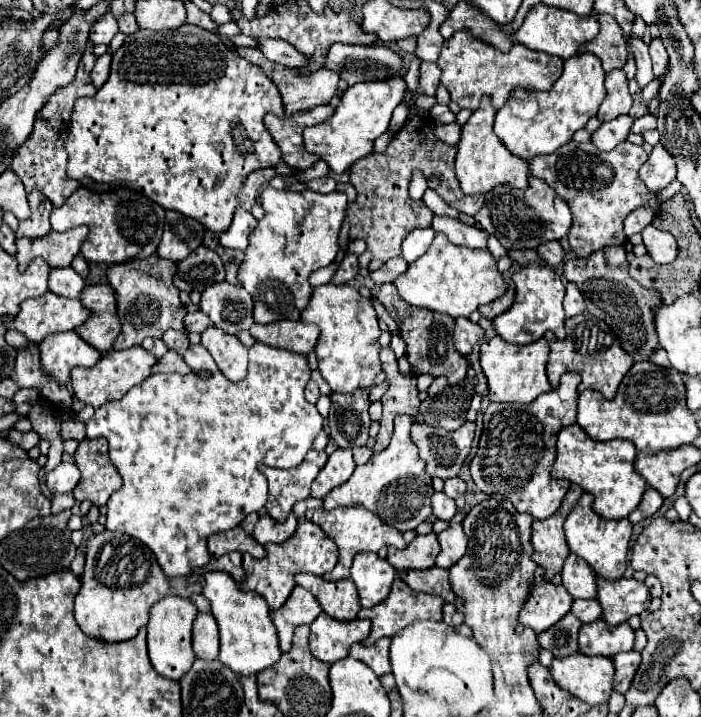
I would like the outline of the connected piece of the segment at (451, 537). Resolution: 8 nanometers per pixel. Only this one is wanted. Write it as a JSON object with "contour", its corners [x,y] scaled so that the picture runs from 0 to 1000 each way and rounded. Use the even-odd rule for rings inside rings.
{"contour":[[[643,731],[638,739],[632,739],[629,745],[623,745],[626,759],[629,759],[629,770],[621,781],[621,787],[626,792],[643,792],[666,767],[666,748],[660,745],[658,731]]]}

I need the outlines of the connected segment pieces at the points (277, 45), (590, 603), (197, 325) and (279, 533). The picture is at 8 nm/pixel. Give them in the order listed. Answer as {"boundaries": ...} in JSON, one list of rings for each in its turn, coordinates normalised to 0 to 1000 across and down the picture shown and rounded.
{"boundaries":[[[[364,53],[364,56],[367,56],[369,70],[378,75],[384,86],[392,86],[409,95],[435,89],[435,78],[427,78],[424,70],[407,56],[398,56],[398,53]]],[[[817,837],[815,854],[832,870],[840,870],[840,868],[849,868],[849,865],[857,862],[857,845],[852,842],[852,837]]],[[[281,432],[281,435],[270,435],[267,441],[264,441],[264,463],[281,463],[281,466],[287,466],[292,457],[298,457],[298,455],[304,455],[304,449],[298,446],[298,441],[292,438],[292,435],[287,435],[287,432]]],[[[415,717],[409,722],[409,728],[395,728],[389,725],[387,720],[372,720],[364,731],[364,739],[361,739],[361,750],[369,756],[369,759],[401,759],[407,756],[424,736],[424,722]]]]}

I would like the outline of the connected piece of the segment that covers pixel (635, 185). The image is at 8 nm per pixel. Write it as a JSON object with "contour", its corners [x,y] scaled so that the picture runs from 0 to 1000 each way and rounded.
{"contour":[[[812,198],[783,218],[763,218],[755,223],[755,243],[777,251],[812,285],[817,315],[809,332],[823,357],[840,357],[854,346],[894,338],[894,329],[889,326],[889,307],[897,296],[932,276],[909,243],[920,223],[920,209],[900,198],[886,198],[872,212],[857,212],[843,198]]]}

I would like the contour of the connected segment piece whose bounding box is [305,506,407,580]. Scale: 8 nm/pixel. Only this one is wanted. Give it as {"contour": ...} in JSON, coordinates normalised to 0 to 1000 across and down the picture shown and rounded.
{"contour":[[[495,706],[495,709],[478,709],[472,714],[464,711],[441,711],[435,717],[438,725],[449,728],[452,734],[458,734],[464,739],[464,745],[481,759],[484,764],[484,784],[481,789],[464,801],[461,806],[466,809],[486,809],[486,806],[498,806],[498,792],[501,792],[501,781],[506,773],[512,770],[541,770],[546,762],[563,762],[569,767],[575,767],[581,759],[572,748],[572,742],[566,742],[563,736],[558,736],[555,731],[546,731],[532,714],[526,714],[524,709],[512,709],[512,706]]]}

